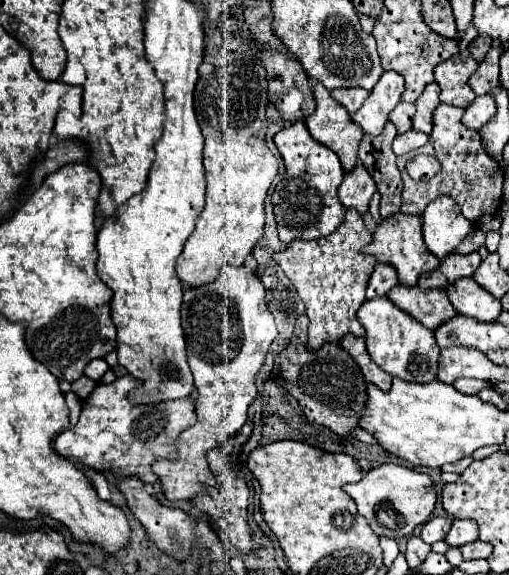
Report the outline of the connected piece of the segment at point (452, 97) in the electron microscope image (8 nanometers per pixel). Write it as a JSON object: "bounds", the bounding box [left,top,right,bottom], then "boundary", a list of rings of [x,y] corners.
{"bounds":[435,49,477,109],"boundary":[[[461,49],[455,57],[439,63],[435,67],[437,83],[441,87],[441,103],[467,109],[475,101],[475,93],[469,87],[471,73],[477,71],[477,61],[467,49]]]}

